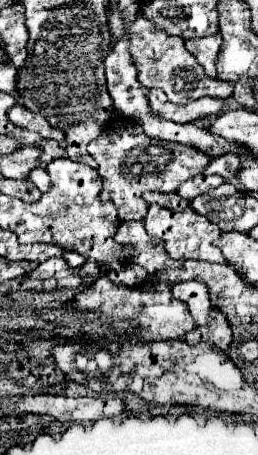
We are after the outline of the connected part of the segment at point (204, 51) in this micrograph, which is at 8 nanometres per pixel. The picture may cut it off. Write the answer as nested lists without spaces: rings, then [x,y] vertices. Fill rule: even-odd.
[[[220,33],[186,41],[186,49],[198,59],[198,63],[204,67],[208,77],[216,77],[216,57],[220,51],[220,43],[222,43]]]

